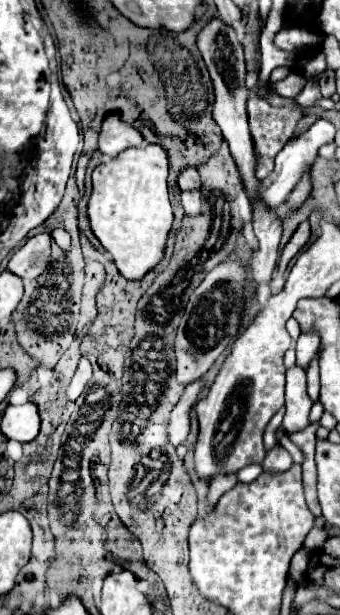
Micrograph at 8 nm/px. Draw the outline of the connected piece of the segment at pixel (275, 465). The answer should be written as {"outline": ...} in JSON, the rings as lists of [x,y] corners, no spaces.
{"outline":[[[274,446],[270,450],[270,454],[264,458],[264,470],[266,472],[282,472],[282,470],[288,470],[292,460],[290,460],[290,454],[284,450],[284,448],[278,448]]]}

